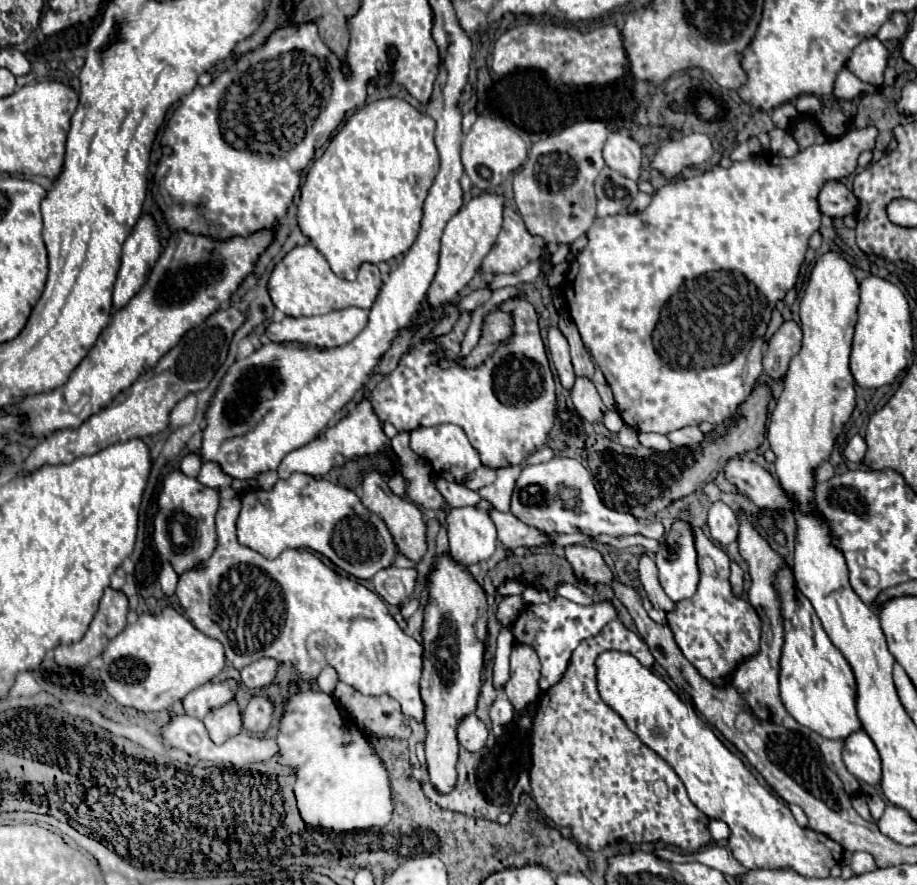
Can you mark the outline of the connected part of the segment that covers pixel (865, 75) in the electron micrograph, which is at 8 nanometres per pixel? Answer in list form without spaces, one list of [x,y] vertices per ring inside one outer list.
[[[868,38],[864,42],[860,42],[846,68],[862,82],[872,84],[872,86],[882,86],[884,82],[884,70],[888,66],[888,50],[886,46],[878,40],[878,38]]]

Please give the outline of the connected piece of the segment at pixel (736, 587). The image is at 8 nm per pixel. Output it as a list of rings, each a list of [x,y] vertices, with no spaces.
[[[732,562],[732,566],[730,566],[730,584],[732,584],[732,594],[734,596],[740,596],[742,594],[742,568],[736,564],[736,562]]]

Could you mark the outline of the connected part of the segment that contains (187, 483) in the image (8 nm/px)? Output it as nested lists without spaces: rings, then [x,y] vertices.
[[[172,470],[164,478],[158,498],[158,514],[154,518],[154,544],[160,556],[168,560],[178,574],[198,566],[198,562],[206,560],[212,554],[212,548],[216,548],[214,516],[218,512],[218,506],[218,490],[200,484],[196,478],[190,478],[180,470]]]

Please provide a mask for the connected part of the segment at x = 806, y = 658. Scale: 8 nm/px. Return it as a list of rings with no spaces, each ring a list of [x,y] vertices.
[[[782,566],[776,572],[776,594],[784,618],[784,646],[780,658],[780,696],[786,710],[802,726],[830,740],[844,740],[862,724],[856,716],[856,682],[850,664],[830,642],[810,600],[796,588],[792,568]]]

